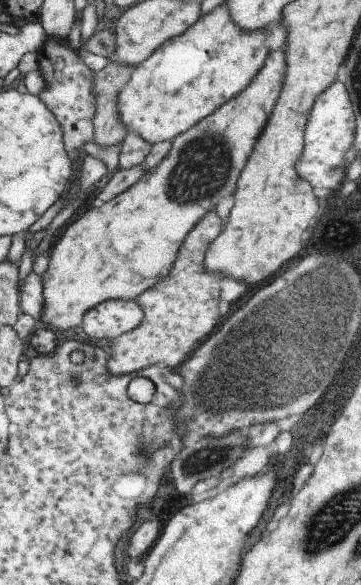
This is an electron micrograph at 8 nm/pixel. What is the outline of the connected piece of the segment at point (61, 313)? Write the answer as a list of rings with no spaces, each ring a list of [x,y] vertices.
[[[285,46],[267,52],[263,66],[251,78],[247,88],[231,98],[227,104],[219,106],[215,112],[199,120],[193,128],[179,134],[171,142],[171,150],[167,156],[149,172],[141,176],[141,180],[131,186],[127,192],[115,196],[113,200],[101,204],[99,210],[87,208],[81,216],[67,224],[63,234],[57,238],[53,248],[49,248],[49,264],[41,278],[43,288],[43,306],[39,324],[47,324],[49,328],[67,330],[83,324],[83,316],[101,302],[107,300],[127,300],[133,302],[137,294],[141,296],[143,290],[157,284],[161,278],[169,276],[175,266],[175,256],[185,240],[185,236],[207,216],[207,212],[217,208],[217,202],[225,198],[229,192],[237,188],[237,178],[247,164],[259,134],[263,132],[273,106],[279,98],[283,74],[285,74]]]

